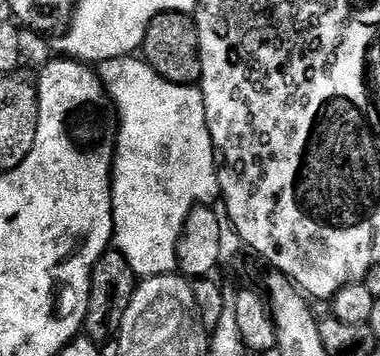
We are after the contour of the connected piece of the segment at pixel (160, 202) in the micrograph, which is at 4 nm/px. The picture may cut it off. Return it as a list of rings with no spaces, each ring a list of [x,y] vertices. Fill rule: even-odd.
[[[138,55],[122,56],[98,65],[99,77],[117,113],[115,163],[111,169],[114,247],[133,266],[136,277],[169,276],[176,271],[177,245],[183,223],[197,204],[214,205],[220,199],[215,147],[205,118],[202,87],[174,84],[147,65]]]

